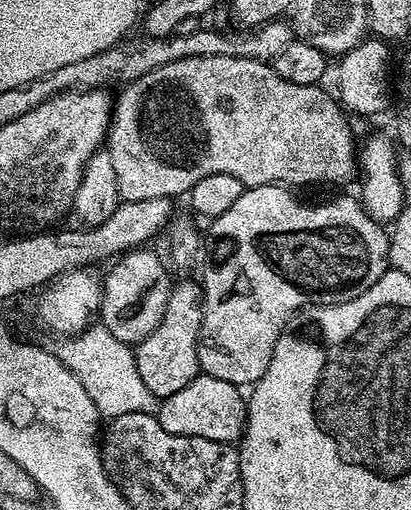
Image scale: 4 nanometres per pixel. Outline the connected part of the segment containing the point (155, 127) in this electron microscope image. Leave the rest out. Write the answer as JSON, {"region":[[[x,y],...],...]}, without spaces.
{"region":[[[214,55],[213,57],[185,57],[181,61],[173,61],[164,67],[158,67],[153,73],[141,77],[137,81],[126,84],[123,91],[113,103],[111,113],[111,129],[107,132],[105,150],[113,157],[113,169],[117,173],[117,189],[122,202],[149,201],[151,197],[186,196],[201,181],[201,177],[209,177],[212,173],[230,173],[243,183],[244,188],[264,187],[265,185],[282,185],[288,189],[307,187],[310,183],[347,183],[357,175],[357,143],[351,132],[352,120],[345,114],[338,98],[331,95],[319,85],[293,85],[293,81],[285,81],[277,77],[274,66],[262,59],[246,59],[232,55]]]}

